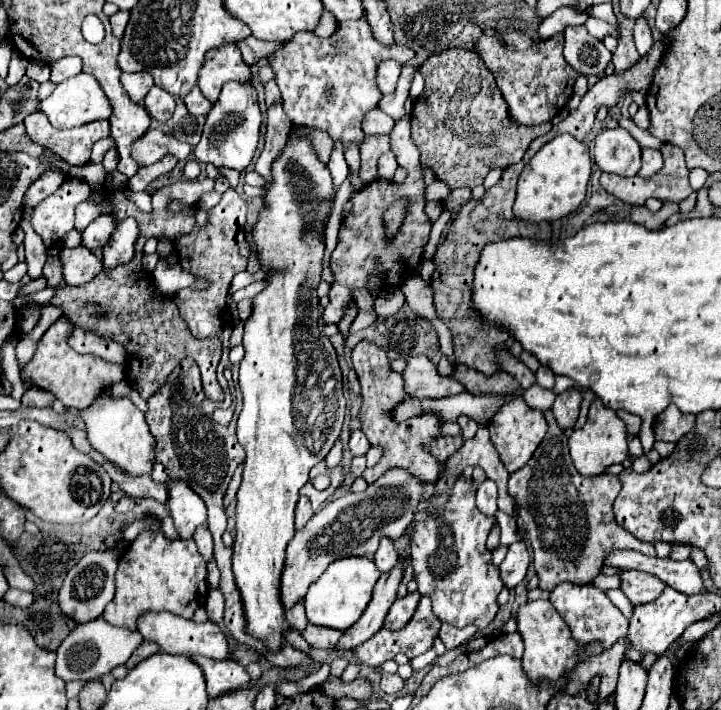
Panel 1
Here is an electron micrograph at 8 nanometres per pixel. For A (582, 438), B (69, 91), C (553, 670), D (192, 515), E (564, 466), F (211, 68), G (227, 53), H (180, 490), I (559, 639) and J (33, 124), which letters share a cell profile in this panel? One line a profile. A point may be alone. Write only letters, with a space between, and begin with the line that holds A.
A
B
C I
D H
E
F G
J

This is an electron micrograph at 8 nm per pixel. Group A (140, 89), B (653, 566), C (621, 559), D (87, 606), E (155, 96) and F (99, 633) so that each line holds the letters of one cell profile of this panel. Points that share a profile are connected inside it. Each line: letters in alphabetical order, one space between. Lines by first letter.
A
B C
D
E
F

